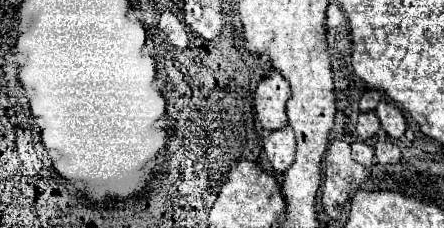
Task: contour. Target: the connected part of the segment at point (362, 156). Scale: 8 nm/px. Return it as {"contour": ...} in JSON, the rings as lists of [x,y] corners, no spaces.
{"contour":[[[357,141],[357,143],[351,143],[351,149],[353,149],[353,159],[365,167],[371,167],[375,163],[375,153],[373,153],[373,147],[363,143],[363,141]]]}

